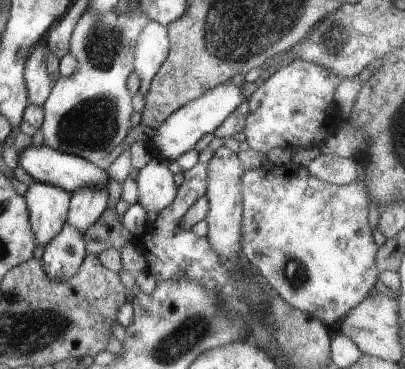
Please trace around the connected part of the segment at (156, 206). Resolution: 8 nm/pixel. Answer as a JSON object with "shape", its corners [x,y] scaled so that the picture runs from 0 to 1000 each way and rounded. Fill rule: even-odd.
{"shape":[[[375,428],[338,474],[341,550],[365,575],[393,575],[435,534],[440,507],[412,453],[415,439]]]}

